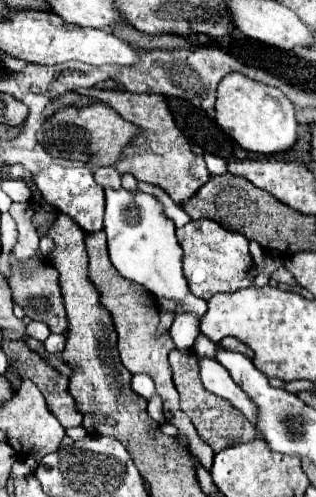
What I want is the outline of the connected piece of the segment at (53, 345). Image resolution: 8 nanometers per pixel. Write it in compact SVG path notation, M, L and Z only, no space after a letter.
M50 335L46 341L44 341L44 349L48 353L54 353L54 355L60 355L64 351L64 343L66 343L66 337L64 335Z

